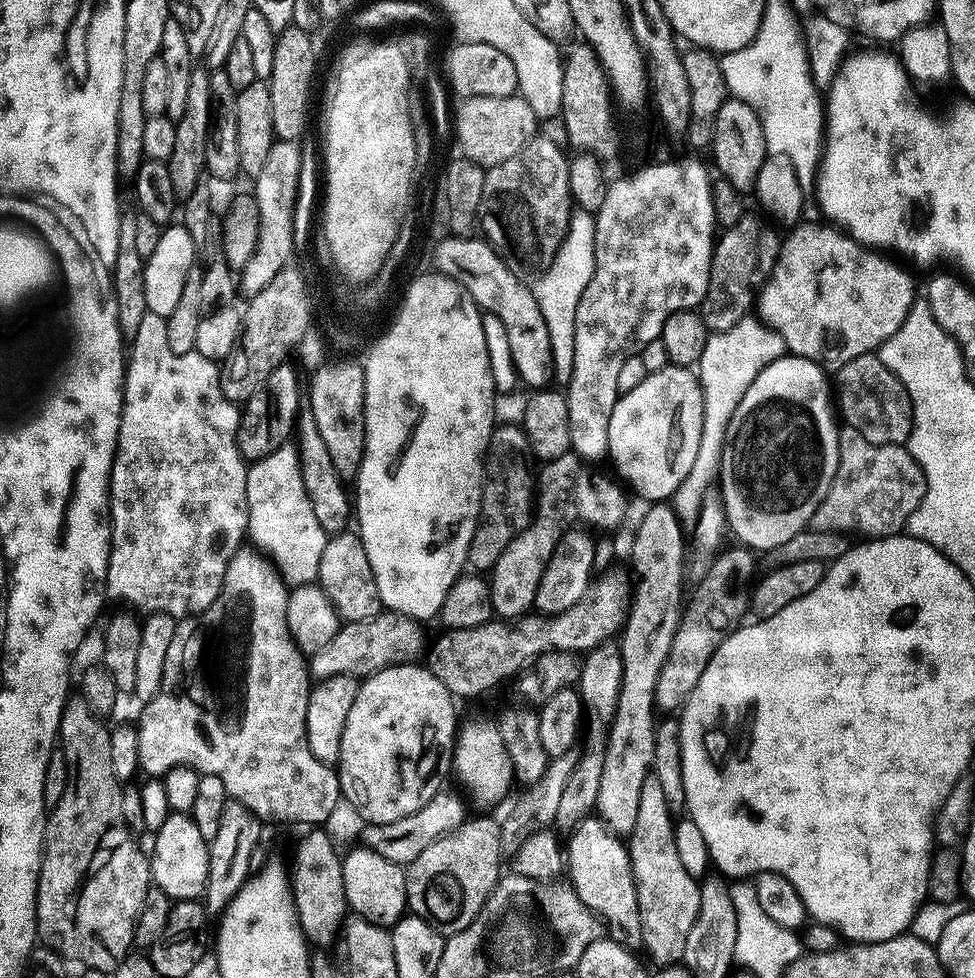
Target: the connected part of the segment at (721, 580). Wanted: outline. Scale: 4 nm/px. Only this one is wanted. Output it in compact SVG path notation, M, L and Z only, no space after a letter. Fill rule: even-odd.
M735 547L722 553L705 570L700 585L693 592L691 589L683 605L680 625L674 634L674 642L670 642L670 654L662 666L662 674L658 674L656 706L661 713L676 714L683 709L694 686L698 686L698 678L702 678L702 670L706 670L710 658L714 658L714 650L718 650L725 635L741 627L749 615L750 585L754 580L752 575L756 572L756 564L758 568L758 560L752 557L755 556L753 549Z

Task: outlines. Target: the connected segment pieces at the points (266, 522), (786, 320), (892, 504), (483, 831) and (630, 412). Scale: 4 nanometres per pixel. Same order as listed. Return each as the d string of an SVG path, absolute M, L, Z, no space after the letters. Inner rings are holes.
M291 443L282 445L266 458L255 461L249 467L246 478L246 502L248 503L247 535L257 547L263 548L276 564L285 584L313 583L318 577L318 562L322 562L322 550L329 533L318 526L310 498L306 498L306 486L302 486L300 459Z
M797 223L791 229L793 232L789 236L785 235L781 239L780 253L774 262L772 272L769 273L767 280L758 289L758 316L767 328L772 328L773 331L777 332L782 338L785 349L791 355L813 360L815 364L820 365L825 370L835 370L846 366L846 362L850 362L854 358L875 353L880 345L886 342L886 338L890 338L890 334L894 334L894 330L898 330L898 326L902 324L906 314L912 309L912 302L917 299L918 292L912 289L911 278L894 261L887 260L884 257L887 255L881 254L879 251L873 250L865 245L858 244L856 240L841 231L839 227L829 226L827 223L824 223L825 225L804 223Z
M844 426L840 428L838 434L838 470L834 482L830 486L830 490L826 494L826 498L822 498L822 502L818 506L818 510L814 510L812 515L811 527L814 530L830 530L831 532L843 532L845 534L853 534L857 532L860 538L879 538L882 536L894 536L905 531L910 514L914 514L914 510L918 510L918 506L922 502L922 498L926 494L926 478L924 471L918 466L918 462L908 451L907 447L902 444L871 444L866 442L866 438L862 438L862 434L858 434L858 430Z
M480 814L477 820L465 819L453 832L447 832L440 836L414 858L414 862L407 865L406 879L408 881L408 908L411 915L421 916L432 928L435 928L441 936L447 938L453 936L455 932L466 930L470 922L482 910L482 906L488 900L488 895L496 889L497 882L500 881L502 869L500 869L500 826L501 821L491 820L491 815Z
M669 366L649 372L634 390L617 399L610 414L608 456L616 467L615 475L648 502L664 502L674 497L698 455L703 417L700 377L692 368Z

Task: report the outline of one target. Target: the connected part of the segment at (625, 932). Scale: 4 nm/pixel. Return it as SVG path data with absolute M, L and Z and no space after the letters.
M599 818L583 820L567 840L566 872L572 875L570 882L582 902L603 918L611 939L631 950L643 949L642 918L625 841Z

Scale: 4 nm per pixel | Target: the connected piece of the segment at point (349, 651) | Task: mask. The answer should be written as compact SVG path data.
M382 610L377 616L365 620L350 620L341 623L338 634L322 646L322 650L311 653L310 672L316 680L324 680L327 676L346 674L357 678L373 676L381 668L390 664L412 662L424 648L424 632L421 621L411 616L403 616L401 612Z

